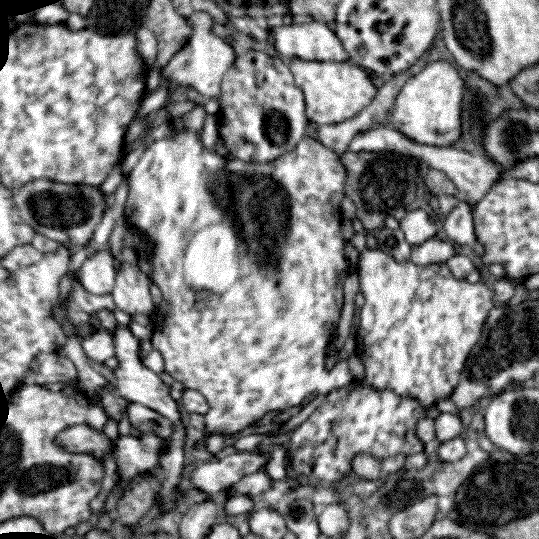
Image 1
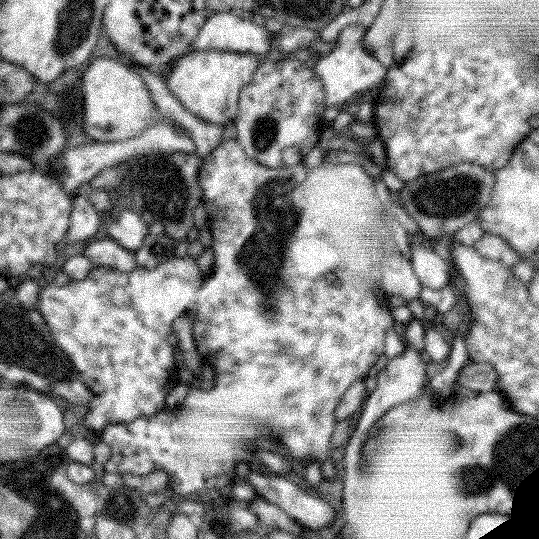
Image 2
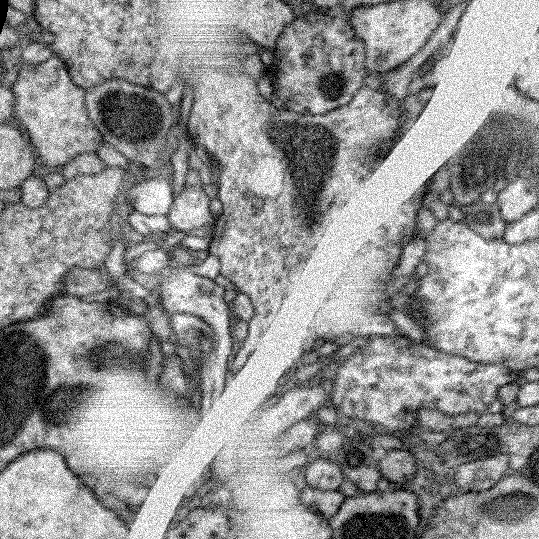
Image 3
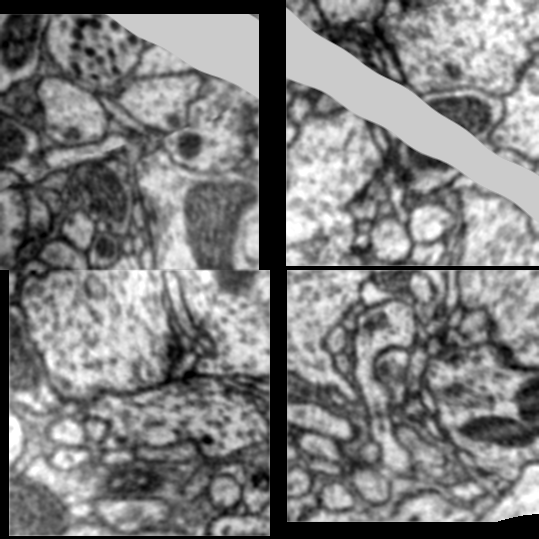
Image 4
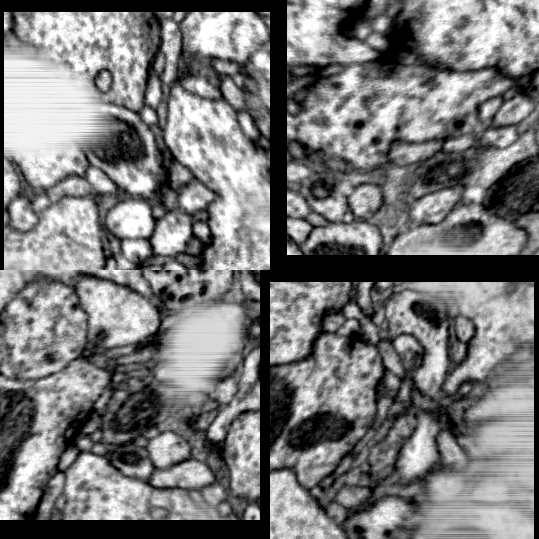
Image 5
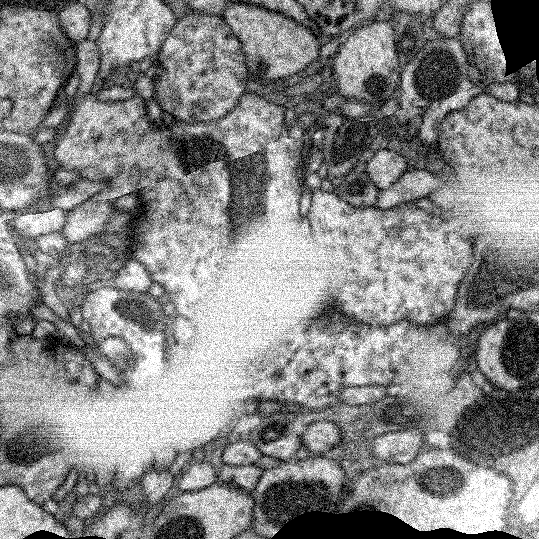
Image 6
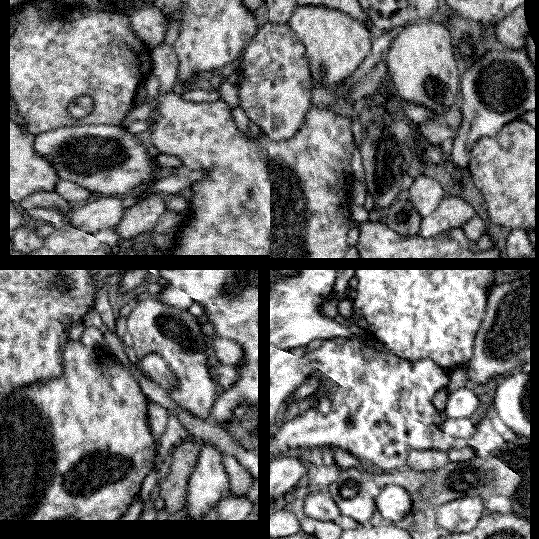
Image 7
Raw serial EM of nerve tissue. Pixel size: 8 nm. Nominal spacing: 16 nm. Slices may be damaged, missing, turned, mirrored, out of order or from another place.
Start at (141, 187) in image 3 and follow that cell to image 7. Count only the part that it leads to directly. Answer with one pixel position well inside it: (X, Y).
(101, 214)

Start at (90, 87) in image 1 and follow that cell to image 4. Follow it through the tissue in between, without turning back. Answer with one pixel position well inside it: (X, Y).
(473, 17)

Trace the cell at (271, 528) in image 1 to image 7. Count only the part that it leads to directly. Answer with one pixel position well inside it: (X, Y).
(320, 506)

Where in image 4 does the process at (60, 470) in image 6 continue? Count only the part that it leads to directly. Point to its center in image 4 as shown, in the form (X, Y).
(496, 413)

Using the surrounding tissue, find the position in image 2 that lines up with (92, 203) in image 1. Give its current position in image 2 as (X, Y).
(414, 196)

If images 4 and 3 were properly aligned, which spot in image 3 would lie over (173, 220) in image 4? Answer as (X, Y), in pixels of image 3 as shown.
(351, 158)

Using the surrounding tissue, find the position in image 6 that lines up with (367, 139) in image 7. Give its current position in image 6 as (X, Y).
(298, 126)

